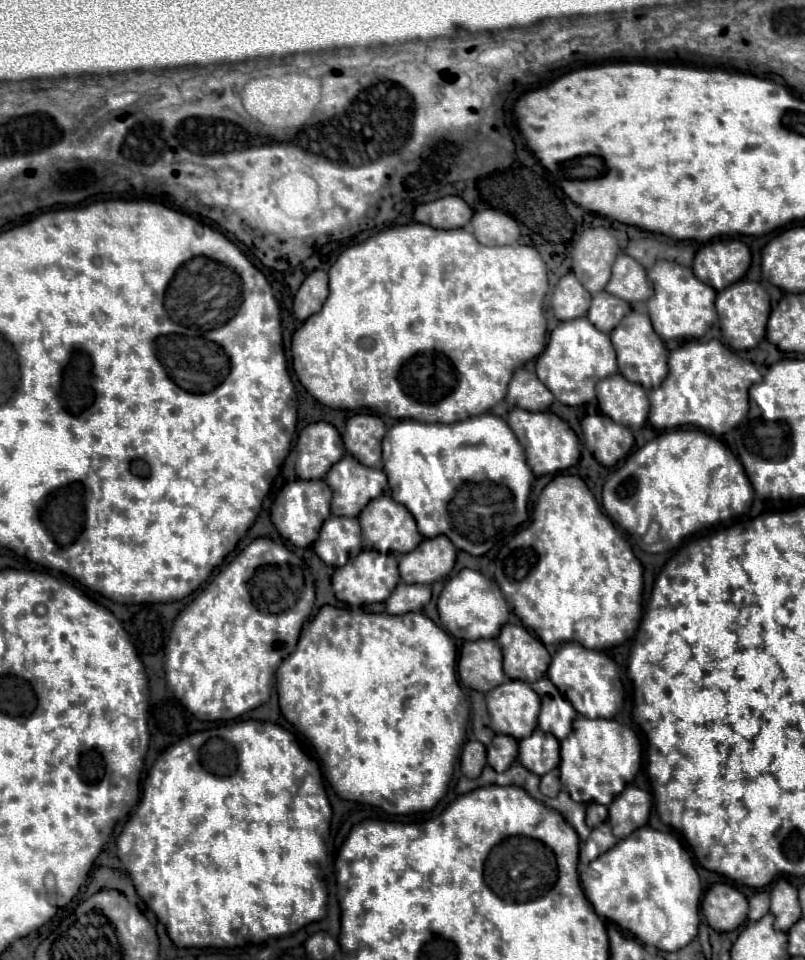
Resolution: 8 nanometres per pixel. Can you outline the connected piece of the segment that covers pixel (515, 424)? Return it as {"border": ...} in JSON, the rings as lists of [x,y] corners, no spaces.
{"border":[[[512,409],[508,415],[508,425],[514,429],[518,441],[522,443],[534,475],[553,475],[578,463],[578,439],[574,431],[556,413],[530,413],[524,409]]]}

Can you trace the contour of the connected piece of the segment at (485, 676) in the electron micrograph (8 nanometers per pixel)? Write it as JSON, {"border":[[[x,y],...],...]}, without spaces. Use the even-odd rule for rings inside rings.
{"border":[[[496,639],[466,641],[460,651],[458,661],[460,681],[480,693],[502,685],[506,675],[502,671],[502,649]]]}

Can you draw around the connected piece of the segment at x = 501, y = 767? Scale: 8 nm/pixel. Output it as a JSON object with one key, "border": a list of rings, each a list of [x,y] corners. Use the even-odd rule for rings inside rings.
{"border":[[[496,735],[494,741],[488,745],[488,763],[494,767],[494,771],[504,773],[518,755],[518,741],[514,737]]]}

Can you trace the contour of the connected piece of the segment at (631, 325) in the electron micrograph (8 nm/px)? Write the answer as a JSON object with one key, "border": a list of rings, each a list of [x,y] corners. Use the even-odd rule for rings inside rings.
{"border":[[[630,311],[620,325],[610,333],[612,337],[612,345],[614,351],[618,355],[618,371],[620,375],[624,375],[630,383],[642,385],[644,389],[656,389],[662,379],[668,373],[668,349],[664,345],[664,341],[654,333],[654,327],[650,325],[650,317],[644,311]]]}

